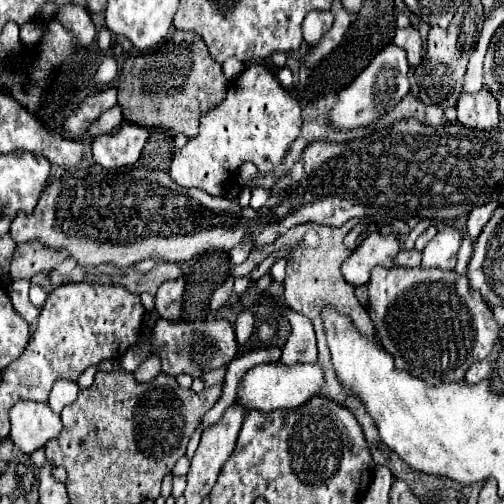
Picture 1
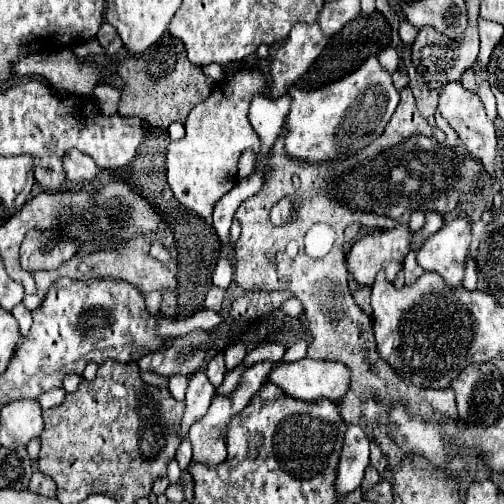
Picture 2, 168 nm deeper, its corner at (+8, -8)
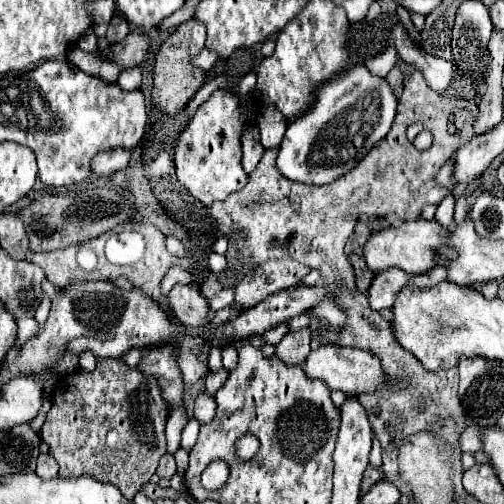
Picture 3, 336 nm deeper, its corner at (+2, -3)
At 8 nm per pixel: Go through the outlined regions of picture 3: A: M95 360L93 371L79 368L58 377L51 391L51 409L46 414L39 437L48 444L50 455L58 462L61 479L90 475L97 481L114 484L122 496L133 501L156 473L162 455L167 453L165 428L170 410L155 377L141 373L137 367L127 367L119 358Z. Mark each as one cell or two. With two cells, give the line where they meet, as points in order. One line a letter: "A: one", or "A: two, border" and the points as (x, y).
A: one

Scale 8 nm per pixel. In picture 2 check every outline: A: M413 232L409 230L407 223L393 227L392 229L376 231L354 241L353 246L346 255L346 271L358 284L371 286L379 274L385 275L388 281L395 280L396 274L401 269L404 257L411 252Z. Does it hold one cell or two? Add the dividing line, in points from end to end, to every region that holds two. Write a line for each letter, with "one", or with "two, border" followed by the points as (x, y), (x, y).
A: one

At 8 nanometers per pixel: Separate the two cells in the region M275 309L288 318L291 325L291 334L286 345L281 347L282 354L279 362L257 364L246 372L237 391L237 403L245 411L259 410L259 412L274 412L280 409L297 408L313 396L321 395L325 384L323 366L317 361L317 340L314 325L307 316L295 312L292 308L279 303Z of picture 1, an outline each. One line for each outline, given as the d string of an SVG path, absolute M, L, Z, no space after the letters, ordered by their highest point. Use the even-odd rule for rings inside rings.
M276 303L274 307L288 318L291 325L291 334L286 345L281 347L282 354L279 362L292 365L294 363L314 363L317 361L317 340L312 321L304 314L295 312L284 304Z
M267 362L257 364L246 372L237 391L237 403L245 411L259 410L259 412L274 412L280 409L297 408L313 396L321 395L325 384L323 366L314 363L294 363L292 365L282 362Z

